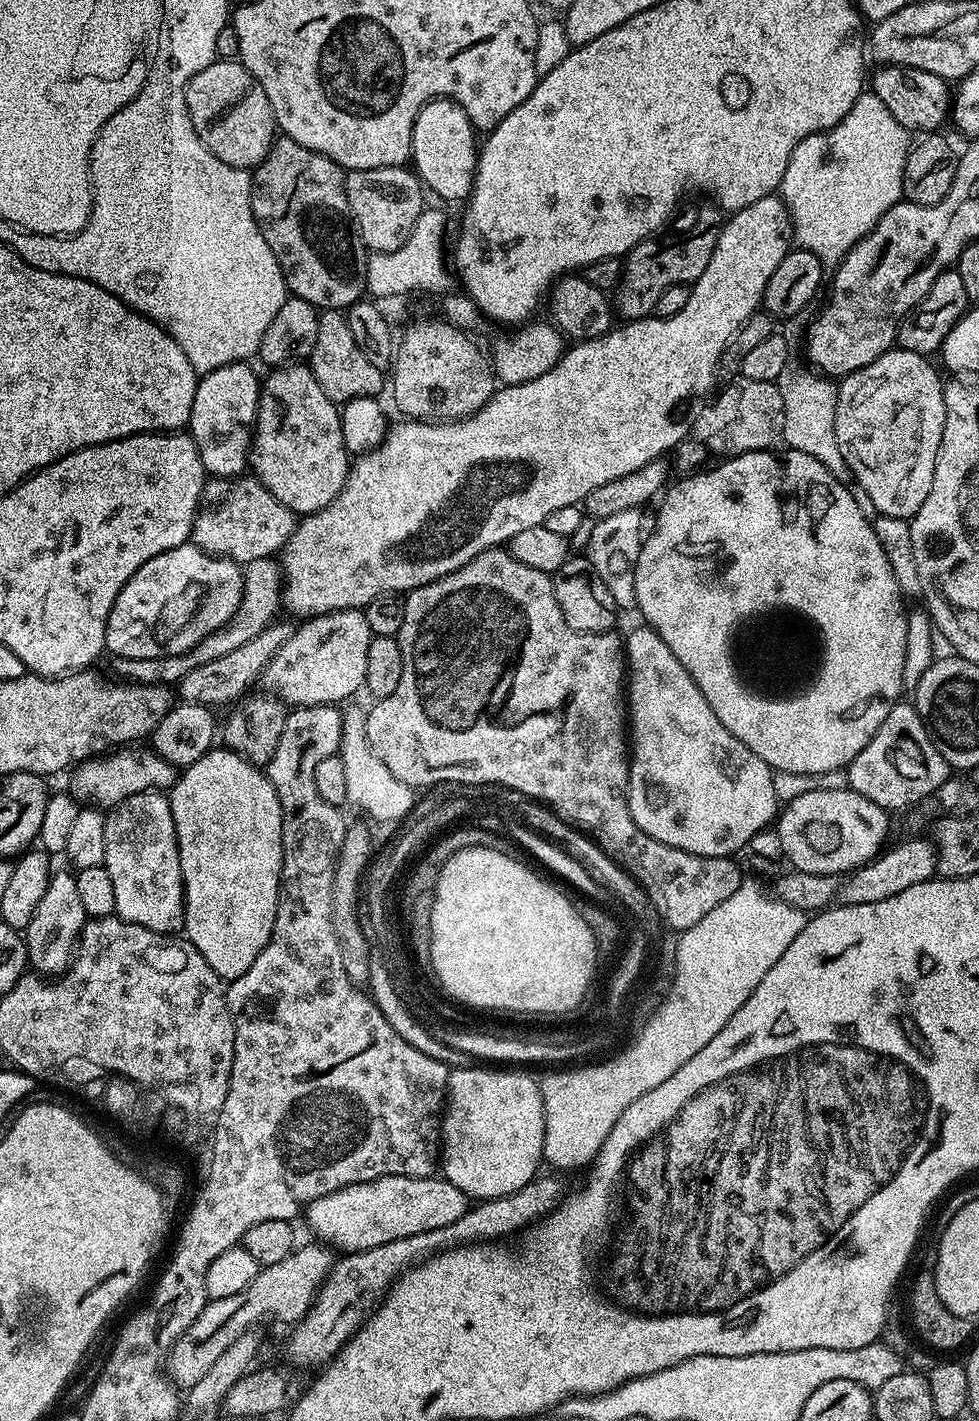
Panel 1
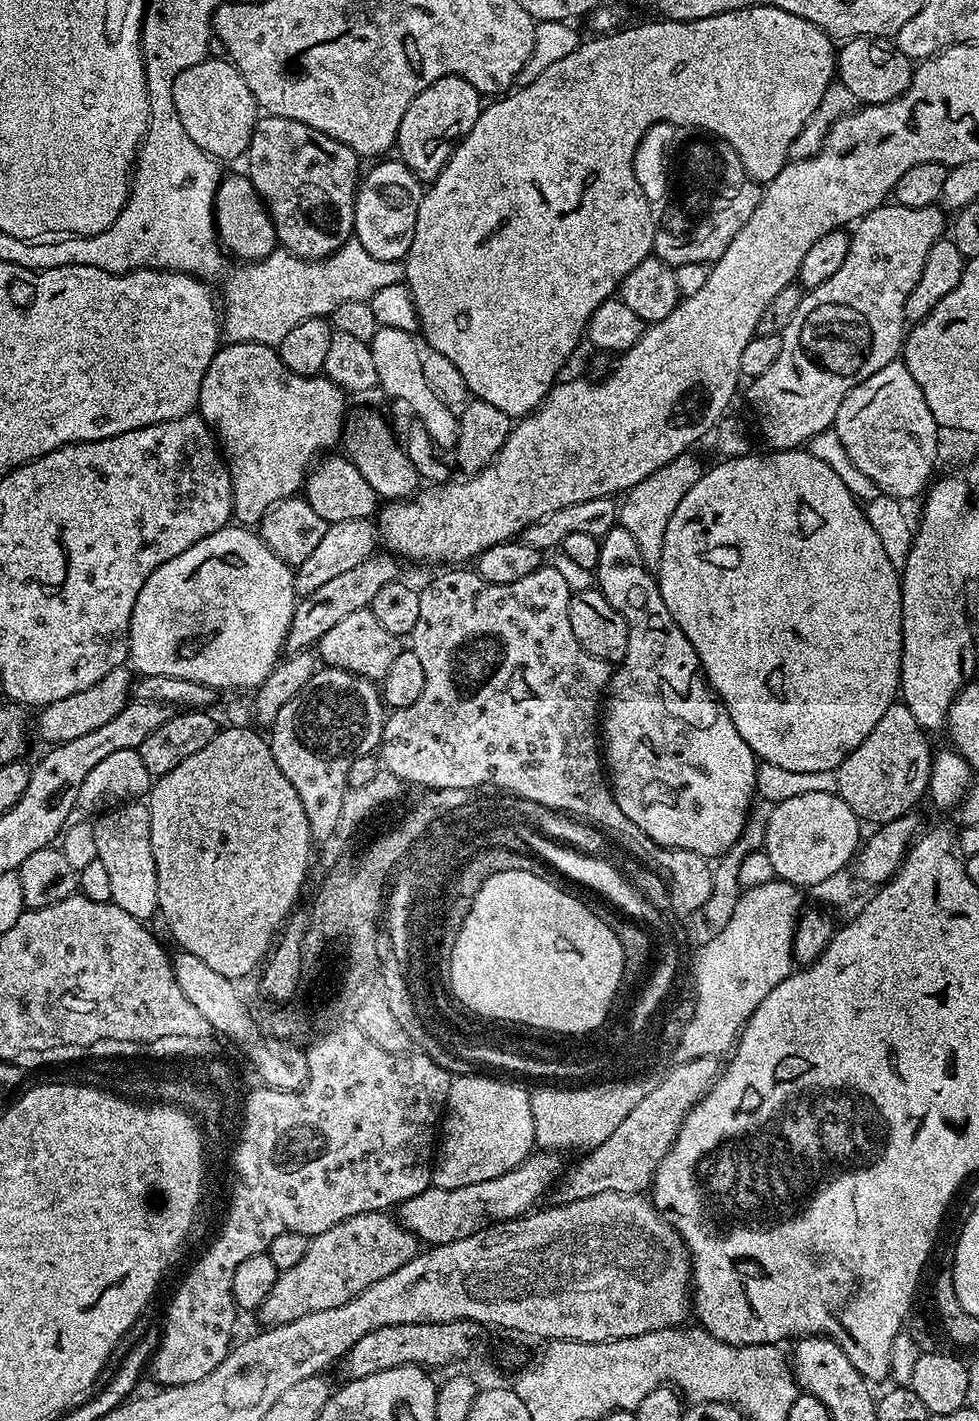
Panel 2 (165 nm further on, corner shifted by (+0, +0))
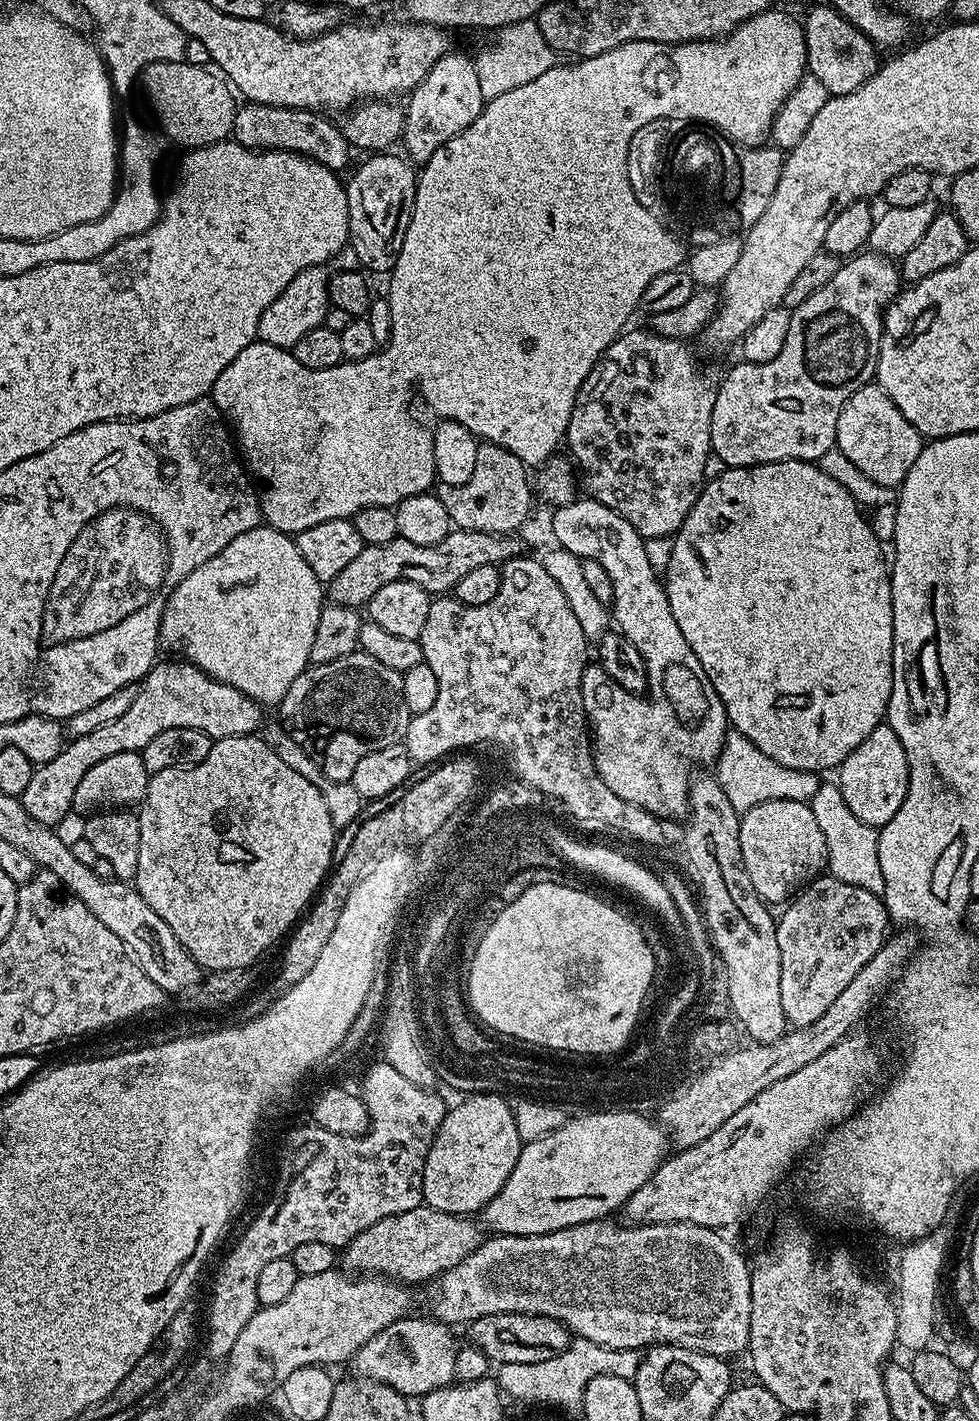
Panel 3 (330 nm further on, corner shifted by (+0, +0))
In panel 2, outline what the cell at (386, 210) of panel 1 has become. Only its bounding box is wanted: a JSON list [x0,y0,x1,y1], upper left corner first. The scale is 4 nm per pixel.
[354,158,422,260]

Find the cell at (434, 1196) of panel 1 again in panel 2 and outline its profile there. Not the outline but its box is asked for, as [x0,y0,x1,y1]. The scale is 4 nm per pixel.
[398,1150,562,1246]

